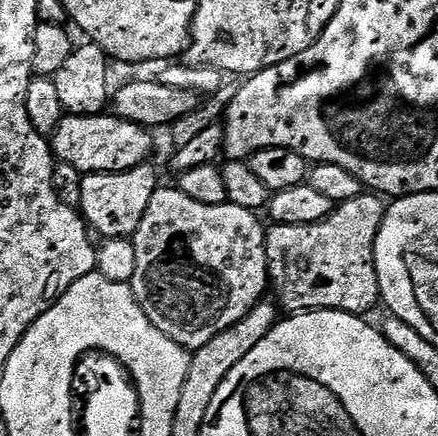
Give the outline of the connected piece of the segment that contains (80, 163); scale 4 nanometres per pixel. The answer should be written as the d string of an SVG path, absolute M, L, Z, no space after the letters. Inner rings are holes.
M113 113L100 115L66 115L62 124L54 131L52 136L52 150L55 160L59 164L67 163L72 170L82 175L114 175L117 171L130 171L134 167L143 166L154 147L154 139L149 130L132 121L119 119Z

